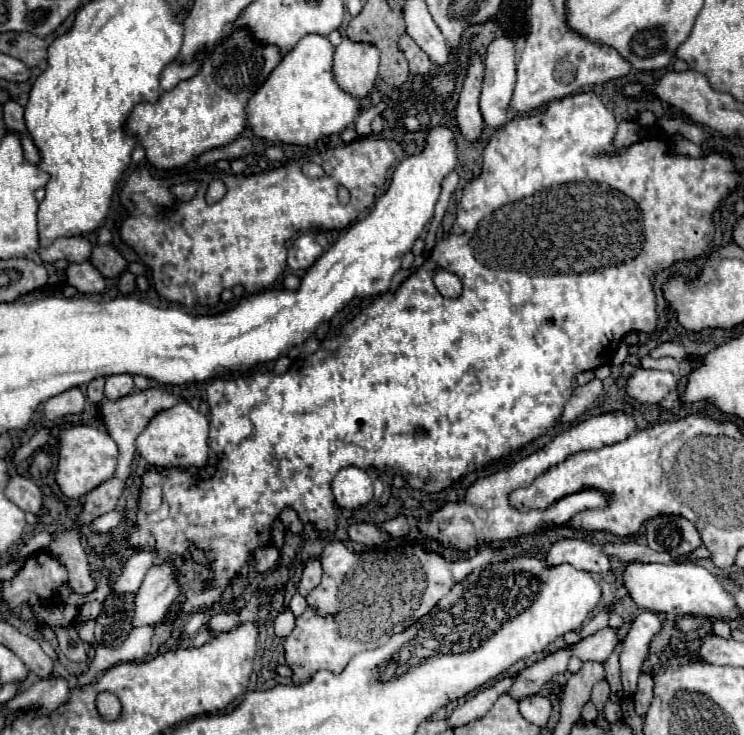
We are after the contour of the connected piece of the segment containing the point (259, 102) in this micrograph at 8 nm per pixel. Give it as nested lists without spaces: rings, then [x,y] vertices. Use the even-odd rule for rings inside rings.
[[[305,35],[295,49],[271,71],[271,77],[247,101],[247,123],[253,135],[269,143],[313,145],[317,139],[341,133],[353,123],[359,101],[347,95],[333,81],[333,51],[335,47],[321,35]]]

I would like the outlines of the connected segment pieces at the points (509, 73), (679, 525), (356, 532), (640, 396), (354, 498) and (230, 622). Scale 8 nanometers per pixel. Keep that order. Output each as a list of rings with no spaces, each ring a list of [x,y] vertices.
[[[501,35],[489,43],[485,57],[481,113],[489,127],[499,127],[505,123],[513,87],[515,87],[515,37]]]
[[[657,515],[645,523],[645,537],[653,551],[687,555],[701,547],[701,537],[691,521],[677,515]]]
[[[355,523],[355,525],[351,525],[349,527],[349,537],[353,541],[363,543],[363,545],[369,545],[369,547],[383,545],[389,539],[387,533],[379,531],[375,525],[367,525],[367,523]]]
[[[637,369],[633,377],[625,383],[625,395],[637,403],[659,403],[669,391],[677,389],[673,373],[655,371],[655,369]]]
[[[359,467],[341,469],[331,483],[331,491],[335,503],[343,509],[359,509],[373,499],[373,483]]]
[[[217,613],[209,619],[207,623],[207,629],[209,629],[209,635],[215,637],[219,633],[229,633],[231,629],[237,627],[237,613]]]

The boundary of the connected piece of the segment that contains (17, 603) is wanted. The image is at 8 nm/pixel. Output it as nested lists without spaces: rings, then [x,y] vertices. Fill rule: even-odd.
[[[37,551],[37,553],[27,557],[25,565],[15,575],[15,579],[3,581],[3,599],[5,599],[5,603],[11,605],[11,611],[15,615],[19,615],[23,605],[29,605],[33,609],[33,613],[37,615],[37,621],[43,623],[45,627],[51,627],[51,625],[71,625],[75,615],[79,613],[79,607],[85,601],[91,601],[91,599],[111,601],[113,599],[113,591],[107,585],[109,583],[107,569],[103,569],[99,573],[91,573],[91,575],[93,575],[93,579],[97,583],[95,591],[89,593],[89,595],[77,595],[77,593],[71,591],[71,587],[67,583],[65,567],[55,557],[51,557],[47,551]]]

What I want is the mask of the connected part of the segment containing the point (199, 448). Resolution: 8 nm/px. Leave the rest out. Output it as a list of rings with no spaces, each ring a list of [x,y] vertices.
[[[177,401],[171,409],[159,411],[137,437],[137,451],[155,467],[203,467],[209,461],[209,421],[203,413],[193,409],[187,401]]]

